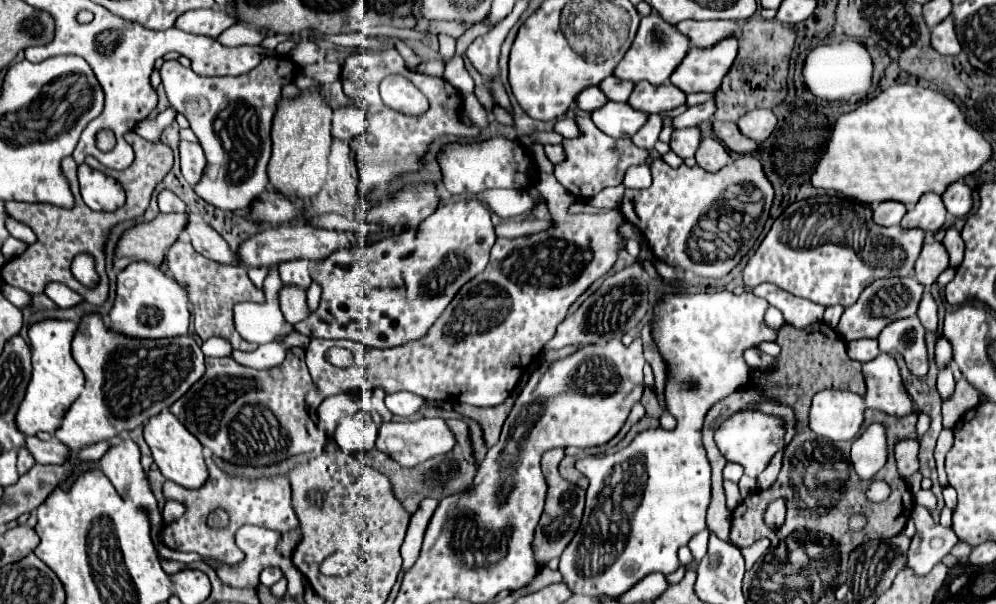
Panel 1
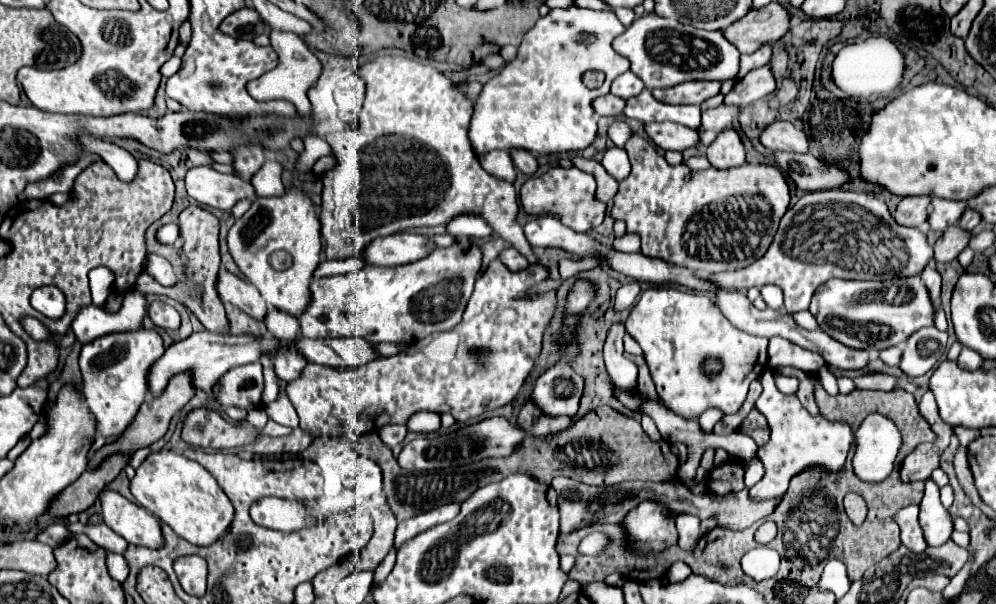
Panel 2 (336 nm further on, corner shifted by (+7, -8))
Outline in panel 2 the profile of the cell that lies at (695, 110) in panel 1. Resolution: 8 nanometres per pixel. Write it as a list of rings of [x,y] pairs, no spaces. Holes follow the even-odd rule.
[[[762,66],[762,68],[748,72],[738,84],[734,84],[734,88],[724,96],[724,104],[744,108],[760,98],[770,96],[774,88],[776,88],[776,82],[774,82],[770,68]]]

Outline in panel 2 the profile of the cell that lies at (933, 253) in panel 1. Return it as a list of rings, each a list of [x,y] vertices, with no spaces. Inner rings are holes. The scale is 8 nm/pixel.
[[[950,226],[944,230],[944,234],[934,244],[934,260],[936,262],[952,262],[968,244],[970,234],[964,230],[958,230],[956,226]]]

